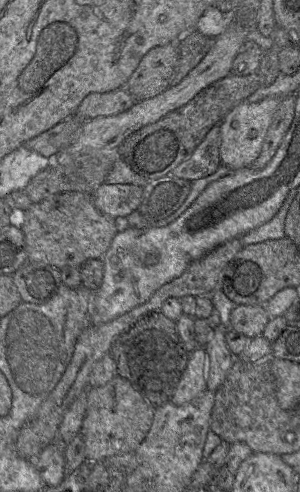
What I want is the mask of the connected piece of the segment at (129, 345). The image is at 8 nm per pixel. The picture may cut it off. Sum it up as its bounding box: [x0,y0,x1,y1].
[109,310,190,409]

